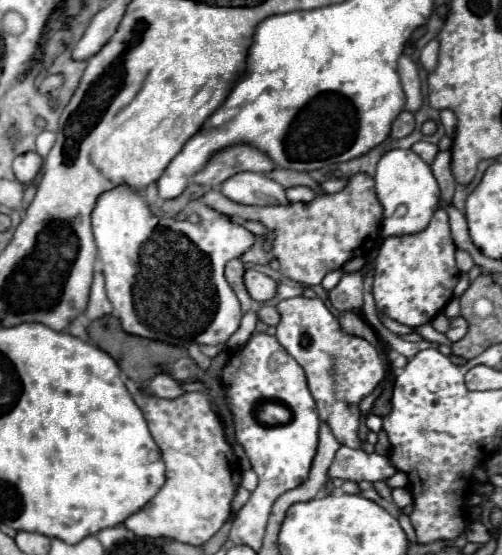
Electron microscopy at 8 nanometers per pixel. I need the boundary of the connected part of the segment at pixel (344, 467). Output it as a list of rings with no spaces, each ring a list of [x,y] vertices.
[[[342,445],[329,468],[329,478],[341,478],[351,482],[361,482],[361,480],[377,482],[377,480],[387,480],[395,472],[397,470],[393,468],[387,456],[381,456],[377,452],[367,454],[363,450],[353,450]]]

